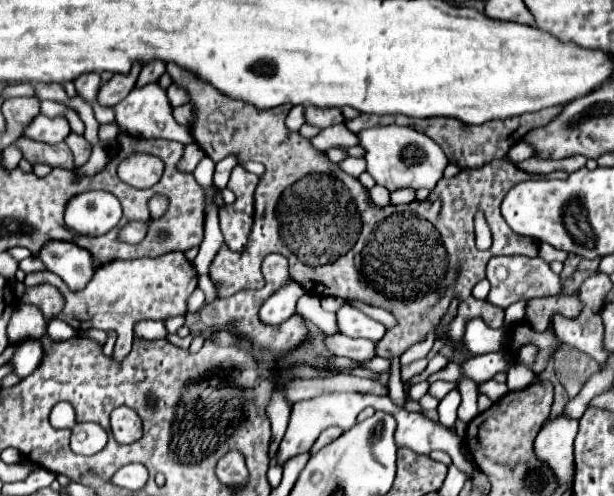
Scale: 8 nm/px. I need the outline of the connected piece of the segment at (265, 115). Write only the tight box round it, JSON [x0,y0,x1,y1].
[166,63,564,359]

